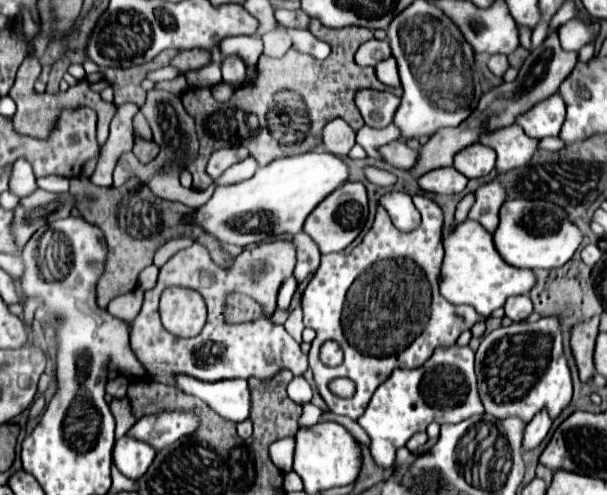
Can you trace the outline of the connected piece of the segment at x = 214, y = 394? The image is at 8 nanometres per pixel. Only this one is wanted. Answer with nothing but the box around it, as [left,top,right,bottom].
[172,373,250,423]

